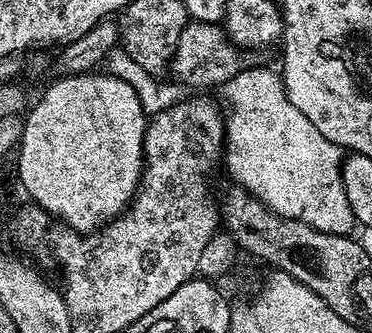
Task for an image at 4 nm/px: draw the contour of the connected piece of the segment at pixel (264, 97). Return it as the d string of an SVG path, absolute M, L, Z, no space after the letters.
M245 66L242 71L230 78L223 85L222 93L232 107L226 116L224 134L223 163L228 164L228 172L237 185L256 196L270 210L274 210L285 220L301 220L323 232L349 235L356 224L354 214L350 210L350 202L346 202L346 190L342 182L342 149L339 144L322 138L322 133L290 102L284 89L284 77L272 68L252 68Z

